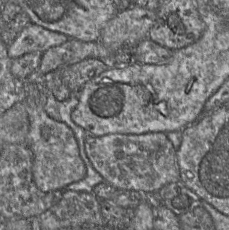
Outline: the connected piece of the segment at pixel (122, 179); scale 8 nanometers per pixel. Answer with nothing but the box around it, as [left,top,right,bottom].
[85,132,180,194]

